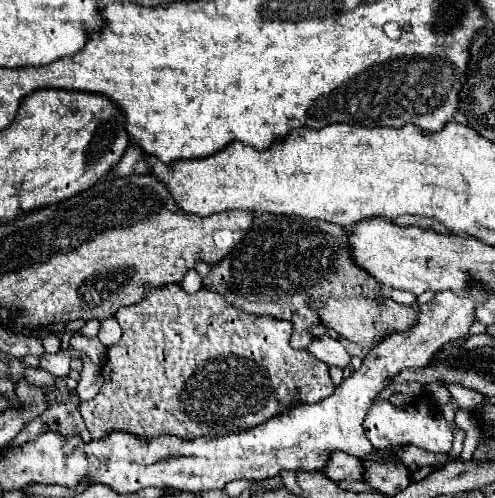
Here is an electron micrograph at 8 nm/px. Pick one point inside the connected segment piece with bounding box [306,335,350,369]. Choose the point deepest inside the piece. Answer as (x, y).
(326, 349)

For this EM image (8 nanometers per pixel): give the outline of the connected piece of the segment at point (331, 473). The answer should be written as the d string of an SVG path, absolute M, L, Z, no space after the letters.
M332 453L332 457L328 457L328 465L324 465L322 473L336 481L360 481L362 479L362 465L358 457L352 457L348 453Z

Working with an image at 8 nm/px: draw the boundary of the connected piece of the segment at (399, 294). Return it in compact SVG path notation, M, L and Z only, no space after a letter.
M392 290L389 297L403 305L412 305L417 302L417 297L414 294L402 290Z

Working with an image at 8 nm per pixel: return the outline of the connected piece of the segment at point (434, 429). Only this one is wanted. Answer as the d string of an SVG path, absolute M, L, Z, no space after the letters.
M426 395L418 397L410 407L394 407L388 401L376 403L370 407L368 417L364 419L364 431L368 433L368 439L374 449L390 449L390 447L402 447L402 445L416 445L430 453L448 453L454 443L454 423L448 423L440 413L436 401Z

